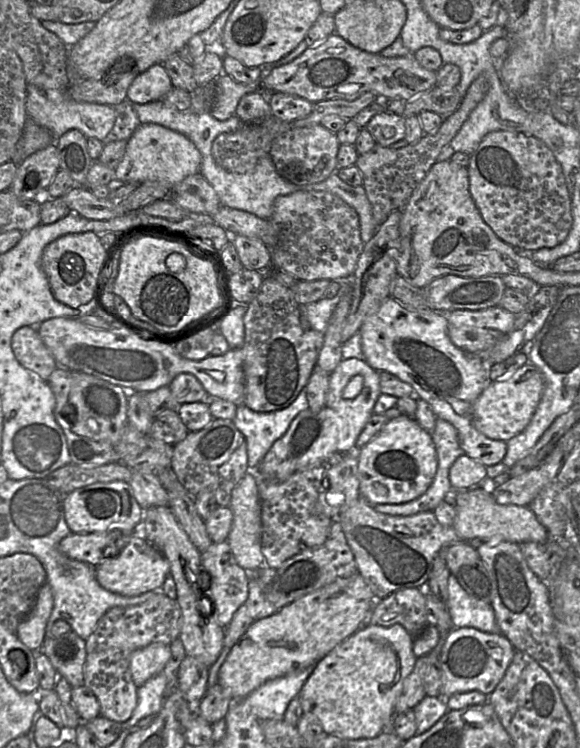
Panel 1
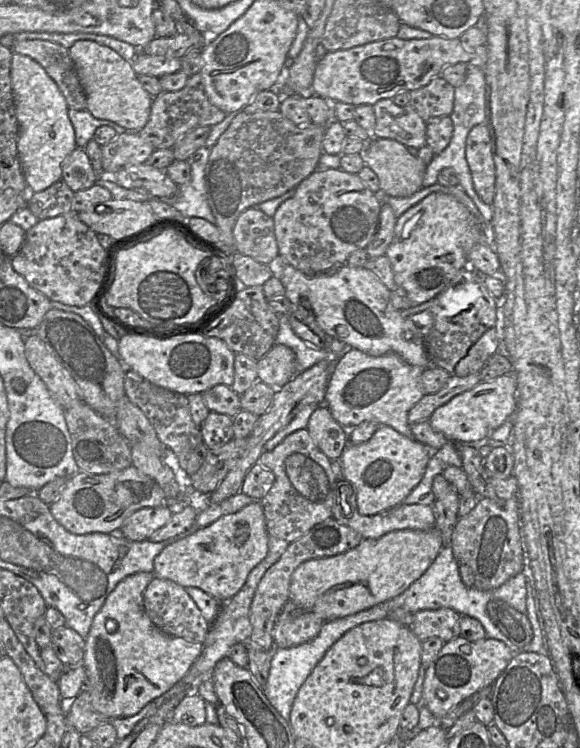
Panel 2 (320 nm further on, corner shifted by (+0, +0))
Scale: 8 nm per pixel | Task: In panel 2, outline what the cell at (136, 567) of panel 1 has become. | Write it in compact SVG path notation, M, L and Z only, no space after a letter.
M255 501L206 527L173 539L155 557L153 574L184 588L200 588L218 601L227 602L242 588L250 571L266 557L268 539L262 505Z

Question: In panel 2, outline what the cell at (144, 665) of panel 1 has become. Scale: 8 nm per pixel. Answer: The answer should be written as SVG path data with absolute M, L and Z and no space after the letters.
M137 572L128 575L122 579L115 588L110 592L104 601L103 605L99 611L95 614L89 633L85 638L85 651L83 657L83 666L86 670L86 683L84 687L88 687L91 694L91 701L94 709L101 714L105 715L109 719L113 720L120 717L128 717L137 714L141 711L149 702L162 696L166 693L174 684L180 681L190 670L193 663L199 657L203 650L203 643L190 642L181 637L174 637L162 632L158 627L156 627L153 622L148 617L144 609L143 604L143 592L150 581L154 578L152 572Z

